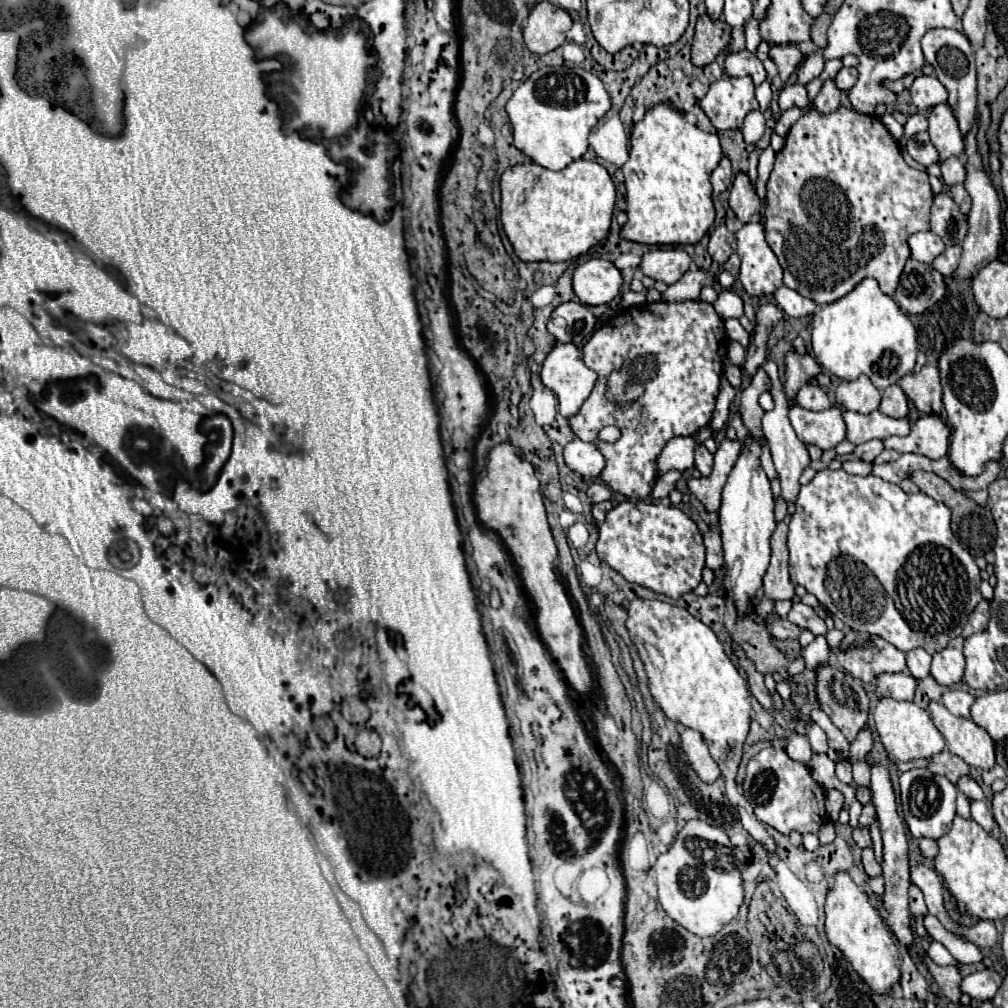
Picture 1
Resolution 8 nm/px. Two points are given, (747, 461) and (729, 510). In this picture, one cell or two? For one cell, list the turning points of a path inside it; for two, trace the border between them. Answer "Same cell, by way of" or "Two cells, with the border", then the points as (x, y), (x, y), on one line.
Same cell, by way of (742, 485)

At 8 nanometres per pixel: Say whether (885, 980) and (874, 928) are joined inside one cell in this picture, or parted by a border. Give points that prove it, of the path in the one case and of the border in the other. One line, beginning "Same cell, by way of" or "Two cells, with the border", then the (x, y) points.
Same cell, by way of (889, 978)

